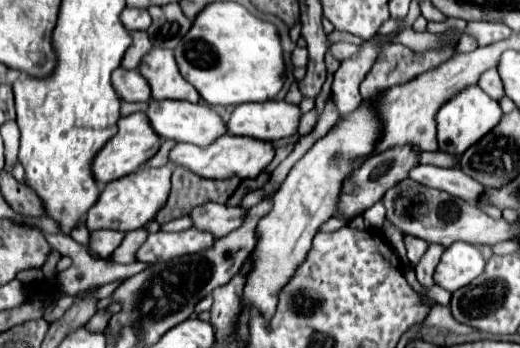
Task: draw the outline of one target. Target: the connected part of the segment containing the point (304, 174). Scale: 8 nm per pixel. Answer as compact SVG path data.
M367 101L359 109L343 117L339 125L335 125L295 163L273 197L271 213L265 215L257 225L259 241L255 251L251 253L253 269L245 283L243 305L253 305L255 311L261 311L263 315L267 315L267 319L271 317L277 307L279 287L283 287L295 273L295 267L305 261L311 249L311 239L319 231L321 223L333 217L337 209L337 195L343 179L353 171L353 165L359 157L371 153L375 141L379 139L379 133L379 119Z

